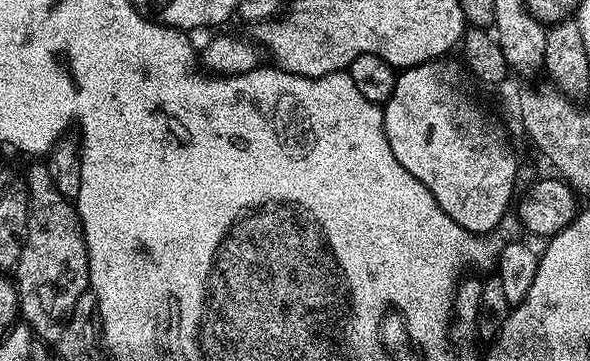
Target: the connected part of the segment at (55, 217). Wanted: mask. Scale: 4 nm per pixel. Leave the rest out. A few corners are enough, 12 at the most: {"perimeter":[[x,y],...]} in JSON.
{"perimeter":[[27,168],[21,321],[56,344],[90,285],[77,209]]}

